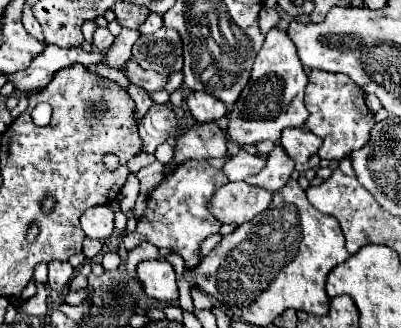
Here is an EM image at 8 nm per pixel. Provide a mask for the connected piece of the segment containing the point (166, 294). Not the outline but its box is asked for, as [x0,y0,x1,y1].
[136,260,178,302]

